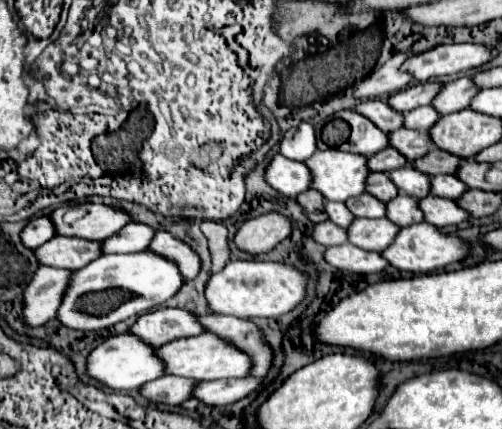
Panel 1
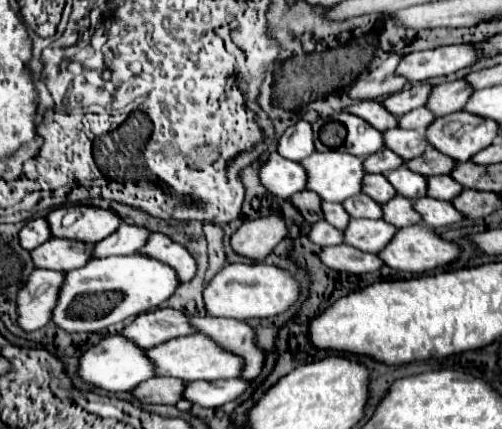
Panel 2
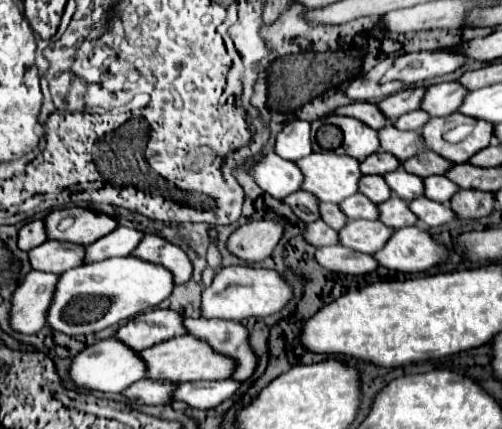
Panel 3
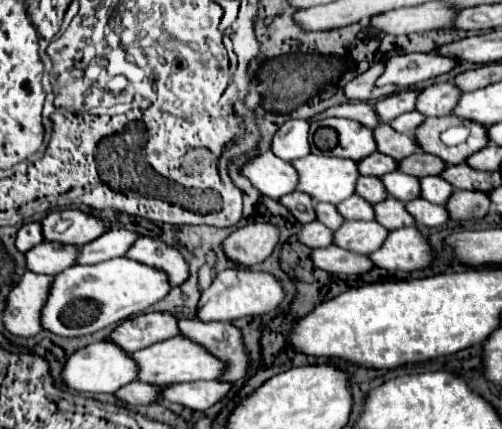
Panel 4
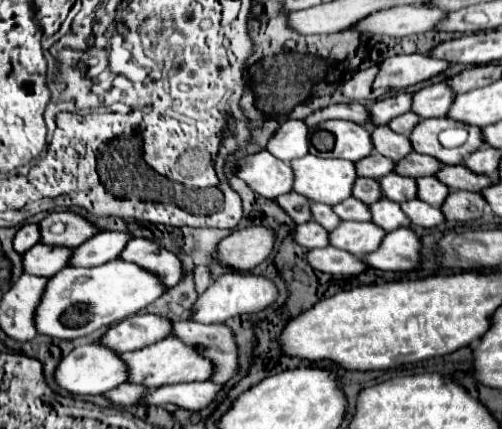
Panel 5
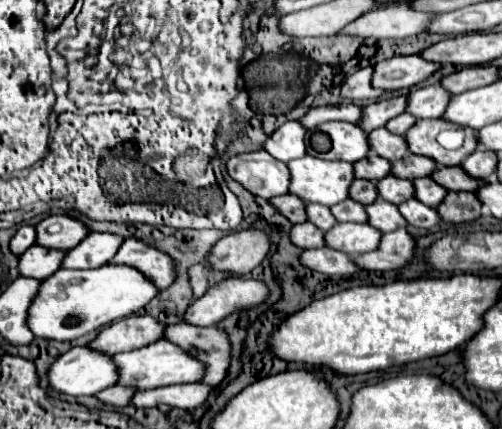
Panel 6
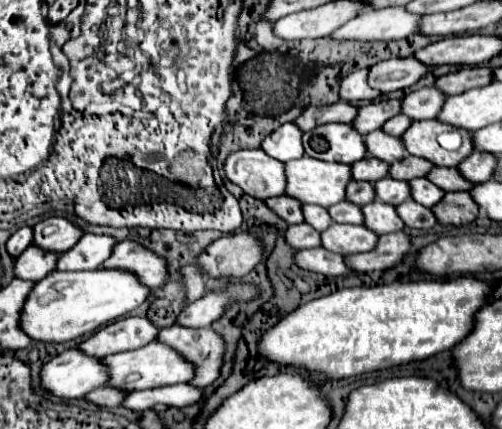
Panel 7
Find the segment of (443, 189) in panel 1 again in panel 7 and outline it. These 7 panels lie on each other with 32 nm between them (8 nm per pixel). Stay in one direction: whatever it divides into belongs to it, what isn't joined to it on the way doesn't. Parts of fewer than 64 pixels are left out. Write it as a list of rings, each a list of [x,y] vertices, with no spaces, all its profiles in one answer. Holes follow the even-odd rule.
[[[416,178],[416,180],[412,180],[412,182],[410,182],[410,188],[412,188],[412,198],[414,198],[418,204],[426,206],[426,208],[436,206],[436,204],[442,200],[442,196],[444,196],[444,190],[442,190],[442,188],[436,188],[436,184],[428,182],[426,178]]]

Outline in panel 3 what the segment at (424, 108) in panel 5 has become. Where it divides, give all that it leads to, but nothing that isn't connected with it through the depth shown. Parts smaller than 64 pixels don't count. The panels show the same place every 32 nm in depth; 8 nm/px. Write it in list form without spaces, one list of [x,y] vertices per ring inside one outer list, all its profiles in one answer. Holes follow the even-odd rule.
[[[460,82],[436,84],[436,86],[428,88],[428,92],[422,100],[422,108],[430,116],[448,116],[460,108],[466,94],[468,94],[468,90]]]

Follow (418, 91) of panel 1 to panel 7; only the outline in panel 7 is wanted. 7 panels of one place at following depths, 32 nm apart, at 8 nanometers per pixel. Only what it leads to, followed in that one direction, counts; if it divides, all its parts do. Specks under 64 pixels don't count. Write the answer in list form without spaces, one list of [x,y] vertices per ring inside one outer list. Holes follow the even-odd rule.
[[[400,98],[372,102],[368,106],[358,108],[358,116],[354,120],[354,128],[360,134],[368,134],[372,130],[382,128],[384,122],[390,120],[392,116],[396,116],[396,114],[400,114]]]

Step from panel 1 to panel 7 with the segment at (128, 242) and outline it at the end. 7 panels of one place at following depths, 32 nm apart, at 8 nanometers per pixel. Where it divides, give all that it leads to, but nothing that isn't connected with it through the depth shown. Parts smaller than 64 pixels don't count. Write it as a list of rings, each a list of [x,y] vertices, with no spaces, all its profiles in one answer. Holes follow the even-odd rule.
[[[84,234],[74,248],[62,252],[56,270],[94,270],[108,260],[116,244],[118,240],[106,234]]]

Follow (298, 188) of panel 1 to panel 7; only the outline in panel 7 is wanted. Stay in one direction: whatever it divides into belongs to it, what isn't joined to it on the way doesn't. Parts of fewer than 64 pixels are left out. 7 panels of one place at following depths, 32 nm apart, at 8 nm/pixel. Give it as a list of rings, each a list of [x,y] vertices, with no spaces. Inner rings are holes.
[[[238,150],[226,160],[226,176],[254,198],[282,196],[286,188],[284,164],[270,158],[264,150]]]

